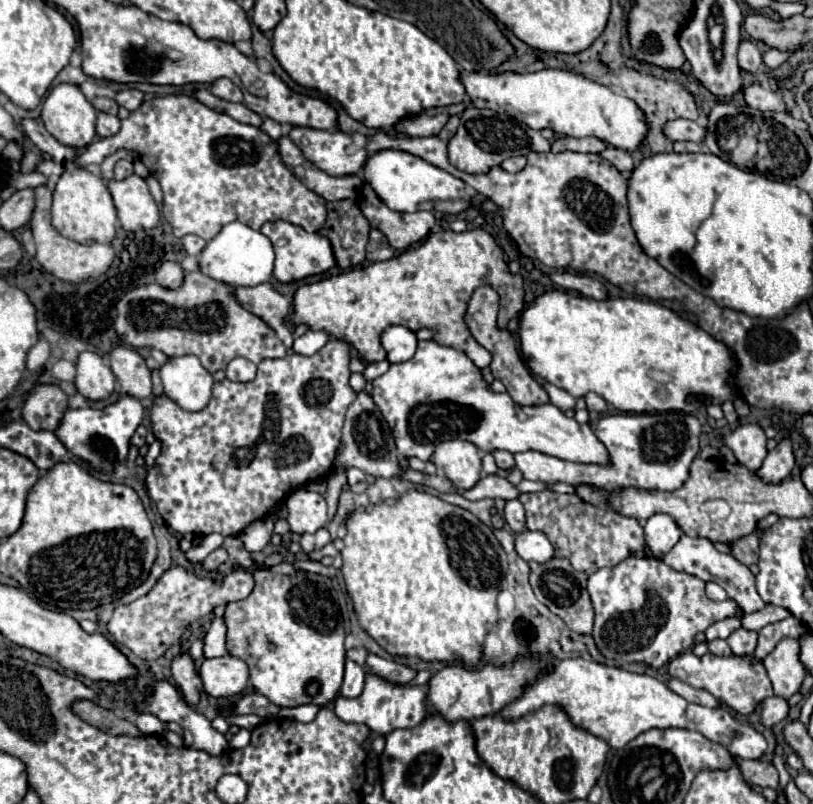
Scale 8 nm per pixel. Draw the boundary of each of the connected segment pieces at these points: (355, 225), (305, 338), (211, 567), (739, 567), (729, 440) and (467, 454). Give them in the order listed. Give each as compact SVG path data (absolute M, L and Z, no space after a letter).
M353 200L327 202L327 222L321 234L331 240L337 266L351 270L365 262L369 222Z
M309 330L309 332L305 332L303 336L299 336L299 338L295 340L293 350L295 350L297 354L311 356L311 354L315 354L317 350L321 350L323 344L327 344L327 340L329 340L329 334L327 334L327 332L323 332L323 330Z
M219 548L219 550L211 552L211 554L203 560L203 568L205 568L207 572L215 572L223 562L227 562L227 552L225 552L225 548Z
M683 536L665 556L663 562L669 564L673 570L679 572L687 572L691 576L697 576L705 582L717 582L719 586L723 586L723 590L727 592L729 598L733 598L743 612L751 614L757 610L765 608L765 602L761 600L761 596L755 590L755 576L749 572L747 566L743 566L741 562L737 562L731 554L723 554L719 552L713 542L709 542L707 538L693 538L693 536Z
M741 424L723 442L733 450L737 462L749 470L759 470L767 456L767 436L759 424Z
M467 440L441 442L431 460L461 490L473 488L481 478L479 450Z

